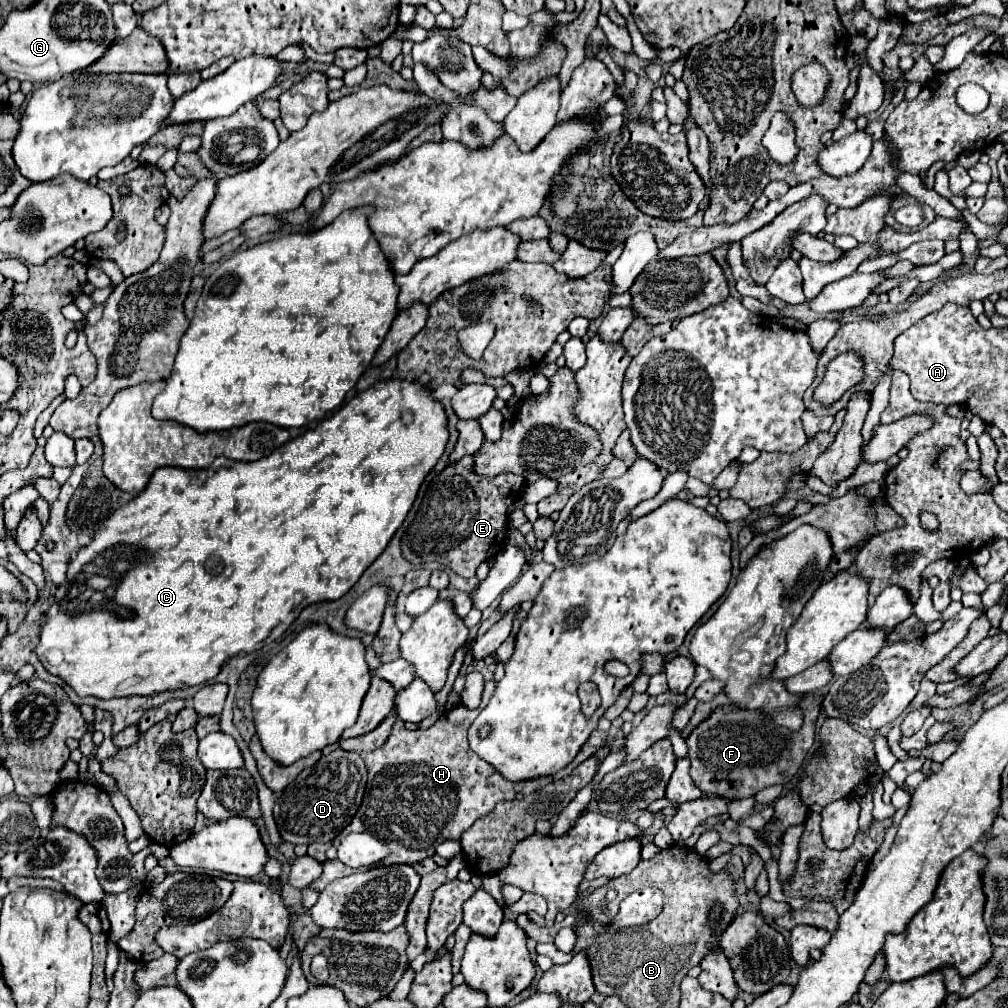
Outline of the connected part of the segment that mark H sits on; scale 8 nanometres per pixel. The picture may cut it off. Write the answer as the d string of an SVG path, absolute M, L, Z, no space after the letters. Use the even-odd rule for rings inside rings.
M452 708L426 730L408 730L402 720L396 720L384 746L360 754L368 768L366 796L354 820L340 836L366 830L384 840L392 850L381 865L412 866L434 856L440 842L460 840L462 832L466 832L476 818L492 812L496 802L512 800L518 792L528 794L548 784L550 780L528 780L524 784L506 782L490 764L484 764L484 760L470 750L466 732L478 712L480 708Z

